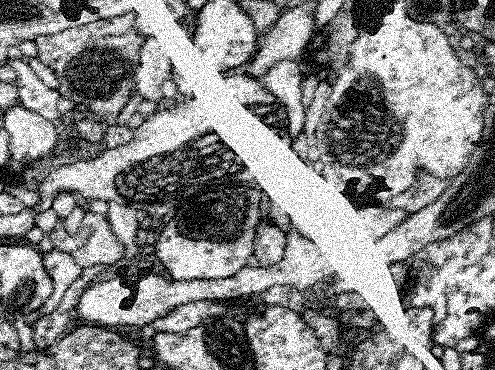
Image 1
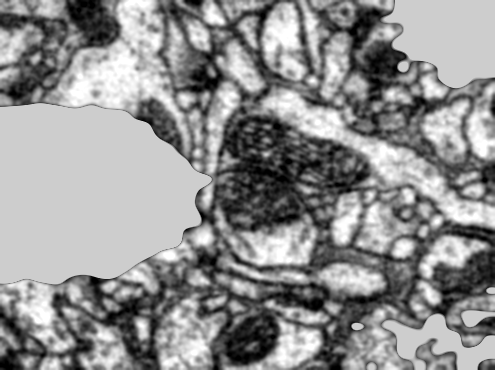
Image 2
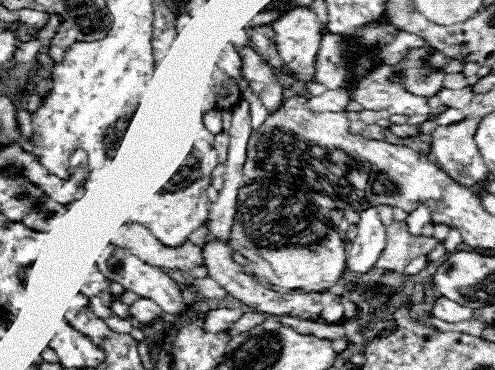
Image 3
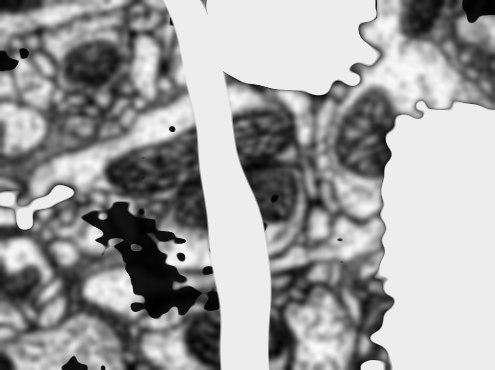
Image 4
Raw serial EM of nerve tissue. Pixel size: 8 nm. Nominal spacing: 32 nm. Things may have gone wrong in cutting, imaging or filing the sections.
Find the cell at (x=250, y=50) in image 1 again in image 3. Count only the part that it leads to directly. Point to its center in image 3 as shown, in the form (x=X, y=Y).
(x=296, y=34)

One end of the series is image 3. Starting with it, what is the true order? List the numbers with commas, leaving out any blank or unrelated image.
3, 2, 4, 1

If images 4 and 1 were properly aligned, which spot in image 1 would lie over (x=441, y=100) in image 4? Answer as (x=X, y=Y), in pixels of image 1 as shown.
(x=430, y=90)

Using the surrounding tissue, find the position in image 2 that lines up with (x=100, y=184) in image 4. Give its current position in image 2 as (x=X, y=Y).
(x=371, y=179)

